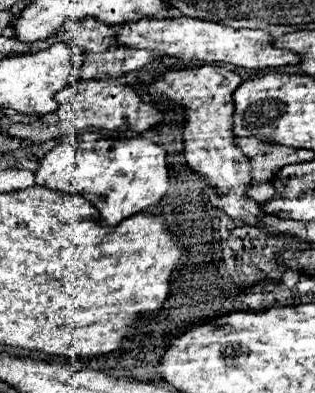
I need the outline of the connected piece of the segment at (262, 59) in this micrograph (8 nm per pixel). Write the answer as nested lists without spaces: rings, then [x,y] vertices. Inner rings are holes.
[[[141,19],[135,23],[123,23],[115,31],[115,45],[129,49],[149,49],[161,57],[177,57],[183,61],[203,61],[203,63],[223,63],[233,67],[269,71],[299,63],[293,51],[271,47],[271,35],[253,29],[233,29],[219,23],[209,23],[201,19]]]

